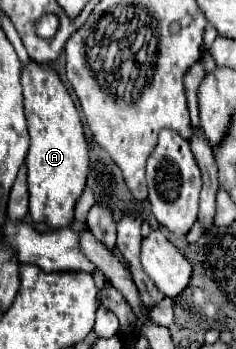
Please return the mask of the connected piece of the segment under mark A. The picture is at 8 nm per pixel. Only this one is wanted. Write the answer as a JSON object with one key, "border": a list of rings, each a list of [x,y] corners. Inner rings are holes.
{"border":[[[30,63],[22,69],[24,113],[28,119],[30,149],[26,157],[28,191],[30,191],[30,217],[46,223],[52,229],[64,229],[74,221],[76,201],[80,199],[88,177],[88,147],[82,123],[74,101],[62,85],[56,71]]]}

